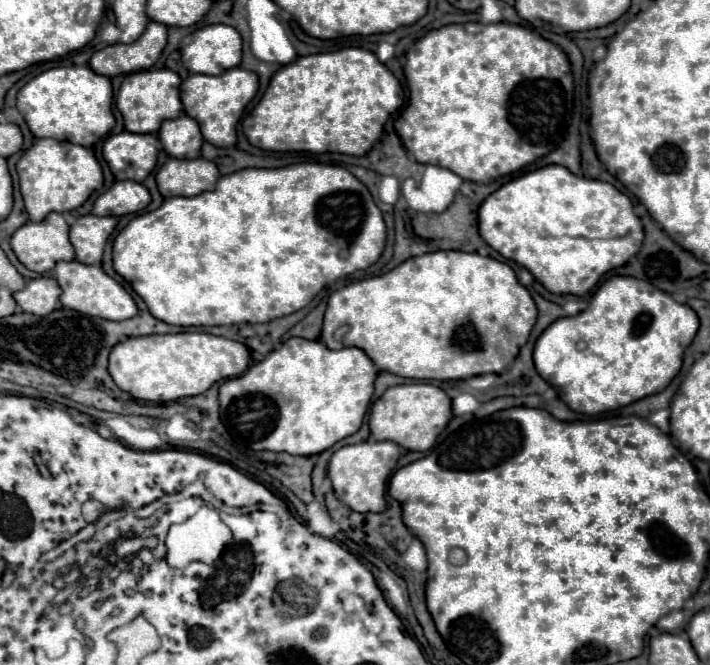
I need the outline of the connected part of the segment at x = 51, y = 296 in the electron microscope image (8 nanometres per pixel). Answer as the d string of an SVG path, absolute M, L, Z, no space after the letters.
M52 277L30 279L24 289L14 293L14 299L22 311L44 317L58 307L60 285Z

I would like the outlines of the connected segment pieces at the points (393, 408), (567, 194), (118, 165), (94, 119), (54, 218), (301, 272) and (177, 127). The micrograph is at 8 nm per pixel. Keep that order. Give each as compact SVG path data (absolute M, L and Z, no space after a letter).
M430 383L396 385L384 391L370 409L370 433L376 441L394 441L408 451L428 451L452 419L450 397Z
M546 165L524 173L490 193L478 207L478 231L494 251L524 265L550 293L558 295L584 295L598 285L602 275L634 257L644 239L642 223L624 193L610 183L578 177L562 165Z
M122 131L106 137L102 153L116 179L142 181L156 167L158 139L156 135Z
M54 67L18 91L18 111L24 115L34 137L52 137L90 147L96 137L106 135L114 127L112 85L108 77L92 73L90 67Z
M50 213L42 223L24 223L10 239L18 261L30 271L48 273L56 261L72 261L74 249L68 241L68 225L60 213Z
M300 163L288 165L282 169L242 169L230 175L222 175L212 191L204 191L196 197L172 197L166 199L156 211L134 217L114 239L112 257L114 269L120 277L124 277L132 289L146 301L150 313L178 327L206 327L206 325L232 325L232 323L266 323L284 315L290 315L304 305L308 305L314 295L318 295L328 283L338 277L350 275L354 271L366 269L378 261L386 245L386 225L380 209L376 207L370 191L364 183L360 183L350 171L340 165L324 165L324 163Z
M180 115L172 121L164 121L164 125L158 131L158 137L162 141L164 151L170 157L196 159L200 155L202 133L196 121L192 121L192 117L188 115Z

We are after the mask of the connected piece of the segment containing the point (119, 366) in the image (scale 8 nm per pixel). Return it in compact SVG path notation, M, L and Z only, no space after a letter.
M166 333L142 335L120 341L108 359L108 373L114 383L144 401L176 401L208 391L216 381L238 377L250 365L246 345L210 333Z

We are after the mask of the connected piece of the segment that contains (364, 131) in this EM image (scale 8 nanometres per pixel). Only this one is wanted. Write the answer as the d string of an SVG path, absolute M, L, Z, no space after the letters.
M346 47L332 53L318 53L308 57L298 57L292 65L284 65L274 73L266 93L258 105L244 117L242 131L248 141L266 151L292 153L346 153L364 155L380 139L384 123L404 103L404 91L400 81L390 73L390 69L376 59L376 55L362 47Z

